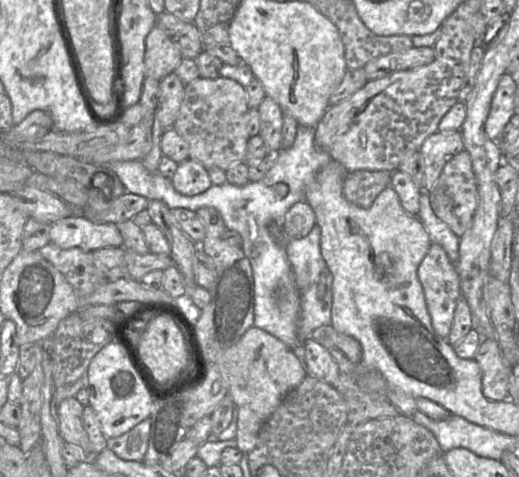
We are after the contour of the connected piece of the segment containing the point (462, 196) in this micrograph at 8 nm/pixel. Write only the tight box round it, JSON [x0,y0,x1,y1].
[428,149,478,236]

